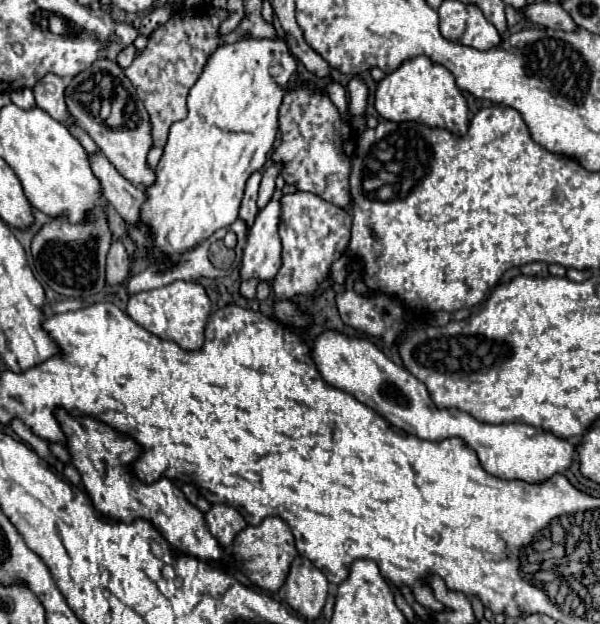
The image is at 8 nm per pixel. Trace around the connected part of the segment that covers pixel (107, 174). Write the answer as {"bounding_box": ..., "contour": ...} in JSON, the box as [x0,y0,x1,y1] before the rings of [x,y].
{"bounding_box":[89,153,147,231],"contour":[[[103,153],[89,155],[89,165],[91,165],[93,175],[101,183],[103,197],[111,205],[115,205],[115,209],[119,211],[119,215],[127,223],[135,223],[135,225],[141,227],[141,231],[147,231],[147,227],[143,227],[139,223],[139,207],[141,207],[141,203],[145,199],[143,187],[133,185],[123,175],[119,175],[119,171],[107,161],[107,157]]]}

